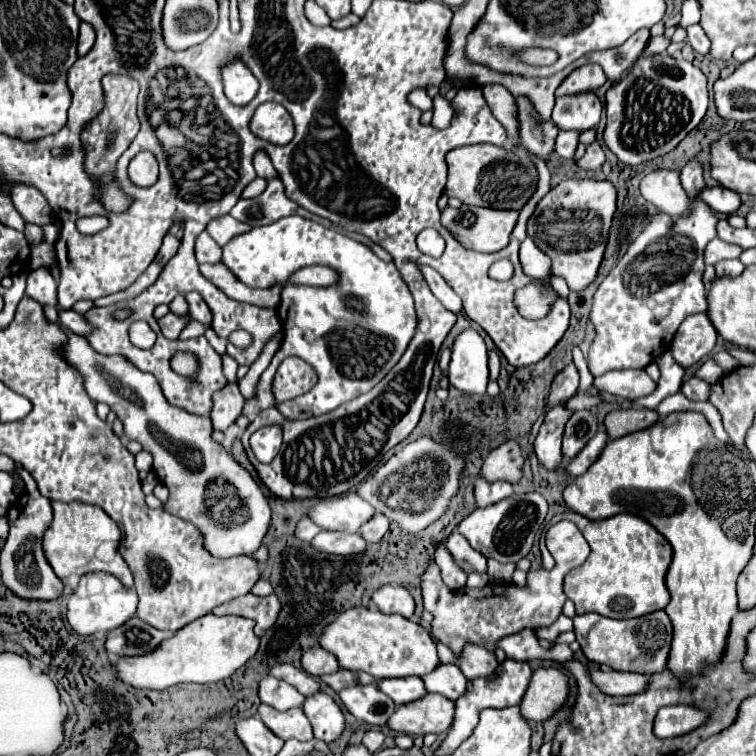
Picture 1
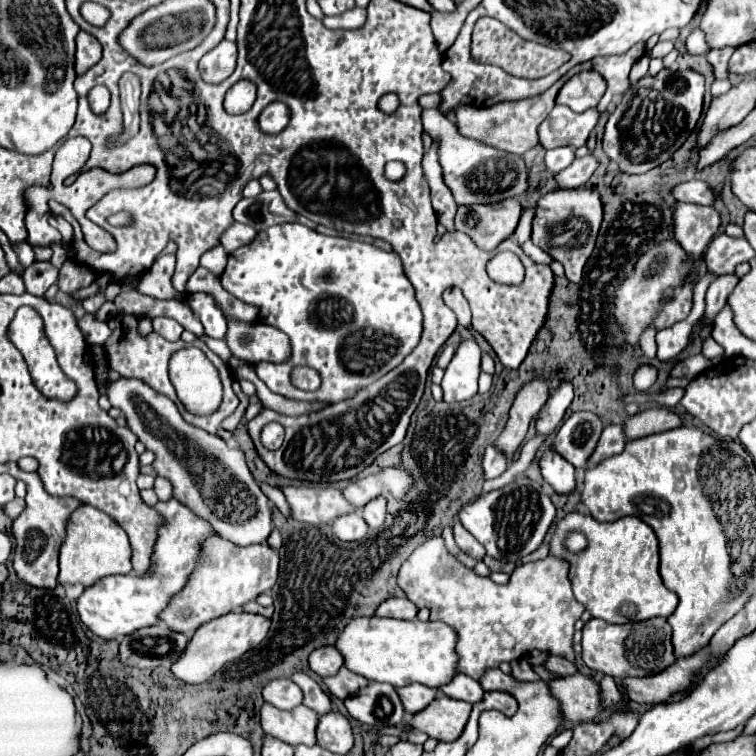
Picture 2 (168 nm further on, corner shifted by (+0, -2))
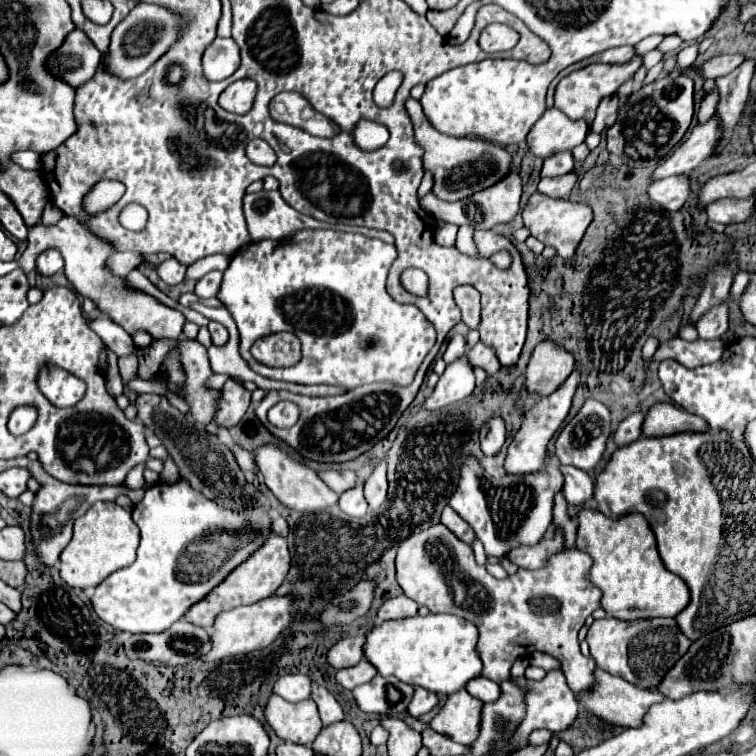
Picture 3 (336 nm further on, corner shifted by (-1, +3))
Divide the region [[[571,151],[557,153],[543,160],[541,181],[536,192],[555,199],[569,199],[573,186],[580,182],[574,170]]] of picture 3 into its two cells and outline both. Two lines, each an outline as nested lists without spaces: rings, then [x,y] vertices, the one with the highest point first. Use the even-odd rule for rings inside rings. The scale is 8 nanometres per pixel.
[[[571,151],[557,153],[543,160],[540,175],[542,178],[553,178],[572,173],[574,171],[574,158]]]
[[[574,170],[572,173],[559,177],[541,177],[536,192],[555,199],[569,199],[571,189],[576,183],[580,182],[577,176],[580,176],[580,174]]]

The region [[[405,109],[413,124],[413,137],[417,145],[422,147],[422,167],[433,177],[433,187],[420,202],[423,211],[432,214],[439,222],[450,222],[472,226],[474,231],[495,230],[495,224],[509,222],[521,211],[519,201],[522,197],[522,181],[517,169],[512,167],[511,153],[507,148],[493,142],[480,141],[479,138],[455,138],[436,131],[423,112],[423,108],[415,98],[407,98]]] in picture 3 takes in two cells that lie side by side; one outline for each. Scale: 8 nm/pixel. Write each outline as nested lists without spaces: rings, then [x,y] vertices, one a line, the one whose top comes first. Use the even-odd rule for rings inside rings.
[[[407,98],[405,109],[413,124],[413,137],[422,147],[422,167],[433,177],[431,191],[439,200],[456,202],[467,196],[485,190],[499,182],[503,175],[513,169],[511,153],[507,148],[493,142],[480,141],[479,138],[455,138],[436,131],[415,98]]]
[[[513,168],[508,171],[507,175],[499,179],[499,182],[492,184],[485,188],[485,190],[471,194],[464,200],[456,202],[447,202],[439,200],[432,191],[429,191],[420,202],[423,211],[432,214],[439,222],[450,222],[450,224],[457,224],[472,226],[474,231],[483,231],[492,229],[495,230],[495,224],[501,222],[509,222],[507,225],[513,224],[514,218],[521,211],[519,201],[522,197],[522,181],[517,169]]]

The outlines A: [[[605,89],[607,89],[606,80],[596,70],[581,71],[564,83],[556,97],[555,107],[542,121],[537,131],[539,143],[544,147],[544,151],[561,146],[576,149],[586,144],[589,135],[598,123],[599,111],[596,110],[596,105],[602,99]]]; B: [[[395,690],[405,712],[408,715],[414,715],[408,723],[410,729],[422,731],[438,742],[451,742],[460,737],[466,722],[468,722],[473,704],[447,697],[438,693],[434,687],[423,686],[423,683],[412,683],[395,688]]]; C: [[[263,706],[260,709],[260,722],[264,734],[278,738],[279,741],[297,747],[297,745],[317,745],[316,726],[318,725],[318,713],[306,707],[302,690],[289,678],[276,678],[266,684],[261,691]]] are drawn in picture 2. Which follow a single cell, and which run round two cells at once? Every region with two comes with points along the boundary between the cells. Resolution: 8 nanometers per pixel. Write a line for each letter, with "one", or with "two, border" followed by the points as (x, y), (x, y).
A: two, border (556, 104), (566, 104), (576, 112), (581, 112), (591, 107), (595, 108)
B: two, border (438, 693), (427, 705), (413, 714)
C: two, border (263, 702), (269, 702), (278, 708), (288, 710), (303, 703)

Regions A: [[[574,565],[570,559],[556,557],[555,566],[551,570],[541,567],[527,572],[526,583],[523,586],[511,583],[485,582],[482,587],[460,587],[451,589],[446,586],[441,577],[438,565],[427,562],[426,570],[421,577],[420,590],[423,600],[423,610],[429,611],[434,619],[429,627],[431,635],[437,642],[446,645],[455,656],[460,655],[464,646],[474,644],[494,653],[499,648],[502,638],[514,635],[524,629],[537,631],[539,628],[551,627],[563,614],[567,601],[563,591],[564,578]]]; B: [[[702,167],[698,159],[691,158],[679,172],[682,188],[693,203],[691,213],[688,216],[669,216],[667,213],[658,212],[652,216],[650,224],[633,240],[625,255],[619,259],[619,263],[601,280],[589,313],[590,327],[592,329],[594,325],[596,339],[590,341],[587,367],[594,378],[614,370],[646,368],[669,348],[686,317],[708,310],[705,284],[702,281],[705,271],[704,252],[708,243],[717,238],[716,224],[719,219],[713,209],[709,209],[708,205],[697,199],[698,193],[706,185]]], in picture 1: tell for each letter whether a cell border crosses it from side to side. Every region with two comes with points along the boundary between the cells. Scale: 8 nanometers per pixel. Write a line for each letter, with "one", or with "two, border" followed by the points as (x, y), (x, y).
A: one
B: one

